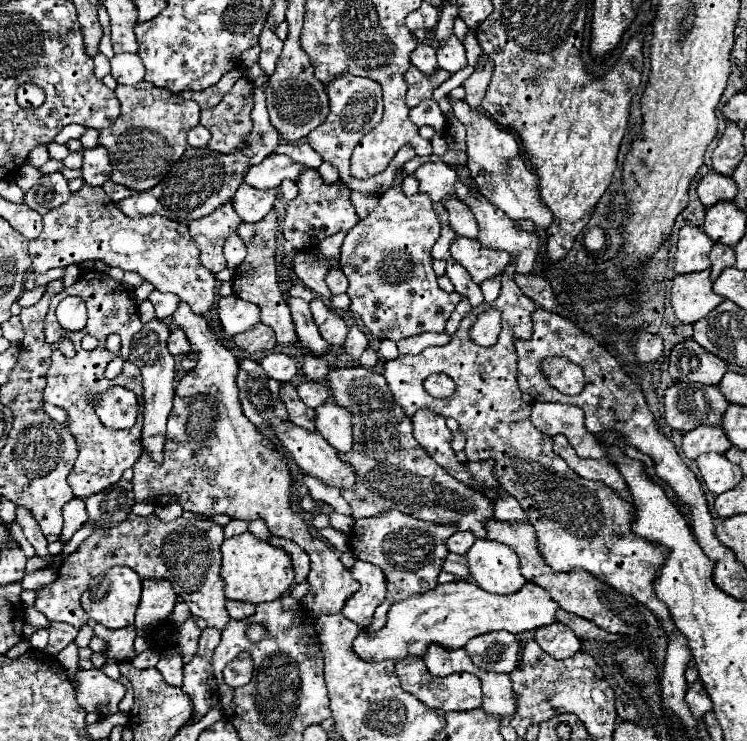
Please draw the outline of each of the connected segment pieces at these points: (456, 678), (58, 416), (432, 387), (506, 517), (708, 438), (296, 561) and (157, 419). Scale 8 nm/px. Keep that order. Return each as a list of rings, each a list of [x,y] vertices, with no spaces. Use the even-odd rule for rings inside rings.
[[[407,656],[405,660],[395,662],[395,672],[397,672],[397,678],[401,682],[401,688],[405,692],[413,694],[415,698],[419,698],[429,708],[439,708],[443,712],[461,712],[461,710],[481,708],[481,700],[483,700],[481,698],[481,684],[479,684],[479,678],[473,674],[461,672],[461,674],[437,678],[437,676],[429,674],[423,660],[417,660],[417,656]]]
[[[41,402],[41,410],[43,410],[43,412],[47,412],[55,422],[65,424],[65,410],[61,410],[61,408],[53,406],[53,404],[47,404],[47,402]]]
[[[433,374],[425,378],[423,388],[433,396],[433,398],[449,398],[453,394],[453,380],[449,380],[449,376],[445,374]]]
[[[503,494],[499,500],[495,500],[495,518],[501,522],[525,522],[525,524],[529,522],[523,508],[509,494],[507,496]]]
[[[699,426],[683,436],[683,452],[687,458],[697,458],[699,454],[705,452],[715,452],[723,454],[725,450],[731,448],[731,442],[727,440],[723,428],[711,428],[711,426]]]
[[[271,538],[269,544],[273,546],[283,546],[285,552],[289,552],[291,560],[293,560],[293,570],[295,570],[295,582],[303,582],[309,574],[309,556],[305,556],[303,548],[293,544],[291,540],[285,540],[285,538]]]
[[[153,318],[147,324],[143,324],[143,328],[137,332],[137,336],[133,336],[131,340],[131,350],[129,350],[129,362],[133,362],[141,374],[143,374],[143,396],[145,396],[145,408],[143,408],[143,448],[153,456],[155,462],[161,462],[161,450],[163,450],[163,442],[165,442],[165,424],[167,424],[167,416],[171,412],[173,406],[173,382],[175,382],[175,356],[167,352],[167,338],[169,338],[169,326],[159,320]]]

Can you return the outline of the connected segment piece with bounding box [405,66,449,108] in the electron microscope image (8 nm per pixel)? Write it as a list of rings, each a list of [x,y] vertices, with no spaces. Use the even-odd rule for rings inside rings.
[[[409,66],[409,70],[405,72],[405,82],[409,86],[409,90],[407,90],[407,106],[413,108],[421,100],[431,98],[433,90],[437,86],[441,86],[447,78],[449,78],[449,72],[445,72],[445,70],[439,70],[435,76],[425,76],[415,66]]]

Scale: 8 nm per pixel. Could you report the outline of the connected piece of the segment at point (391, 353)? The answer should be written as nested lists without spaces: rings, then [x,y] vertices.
[[[381,340],[381,342],[379,342],[379,354],[381,354],[383,360],[391,360],[391,358],[399,356],[397,344],[395,344],[395,342],[389,342],[389,340]]]

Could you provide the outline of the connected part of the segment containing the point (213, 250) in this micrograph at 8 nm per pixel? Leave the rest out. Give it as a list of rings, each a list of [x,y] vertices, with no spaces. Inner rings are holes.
[[[227,202],[223,208],[217,208],[207,218],[193,220],[189,224],[189,234],[201,250],[201,264],[205,264],[205,268],[211,272],[227,268],[227,262],[223,258],[223,242],[237,230],[239,224],[241,218],[235,214],[231,202]]]

